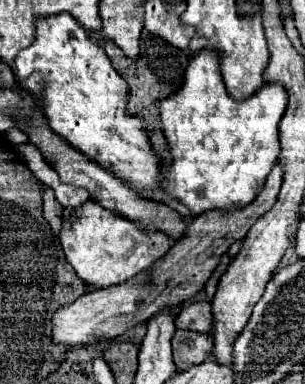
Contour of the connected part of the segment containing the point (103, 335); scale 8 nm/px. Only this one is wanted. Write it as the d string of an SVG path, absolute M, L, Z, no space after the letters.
M275 164L269 172L265 186L255 196L255 200L243 208L237 210L209 210L205 214L199 214L185 230L185 234L175 242L175 246L167 252L165 258L157 260L149 270L133 276L131 280L109 286L103 290L91 290L83 294L77 302L63 306L55 318L53 318L53 340L61 344L73 344L73 346L85 346L95 344L99 340L113 340L133 326L147 322L155 314L159 314L165 308L175 308L191 300L197 292L201 292L211 278L213 270L217 268L221 256L229 250L227 240L243 240L249 228L261 218L265 212L269 212L277 200L277 192L283 180L283 168L281 164Z

